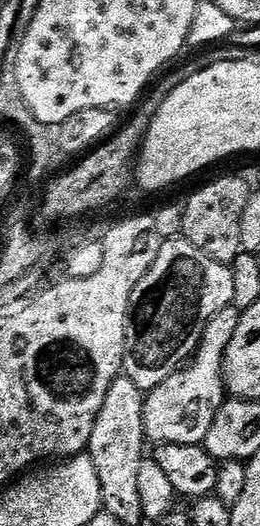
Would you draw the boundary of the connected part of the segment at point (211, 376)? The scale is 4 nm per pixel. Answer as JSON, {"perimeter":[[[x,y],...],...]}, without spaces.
{"perimeter":[[[234,305],[225,307],[220,313],[216,313],[216,317],[208,321],[204,329],[204,337],[189,363],[145,396],[144,429],[146,438],[151,444],[205,444],[208,429],[212,429],[212,421],[216,421],[216,413],[228,398],[224,364],[226,350],[236,333],[239,318],[239,308]]]}

